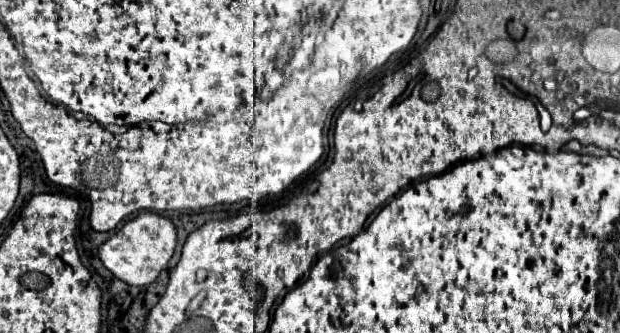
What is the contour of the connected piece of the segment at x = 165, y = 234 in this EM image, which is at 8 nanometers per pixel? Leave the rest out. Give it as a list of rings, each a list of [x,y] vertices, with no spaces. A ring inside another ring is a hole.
[[[139,213],[135,219],[127,221],[109,241],[105,241],[99,249],[99,257],[103,265],[121,281],[129,285],[149,285],[157,279],[157,275],[167,267],[173,257],[177,245],[177,229],[169,217],[159,213]]]

